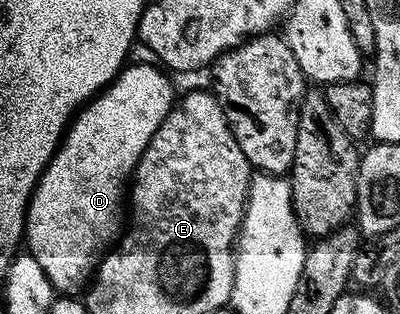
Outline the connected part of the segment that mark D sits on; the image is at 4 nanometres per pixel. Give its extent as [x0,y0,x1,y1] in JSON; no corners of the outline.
[27,61,174,293]

